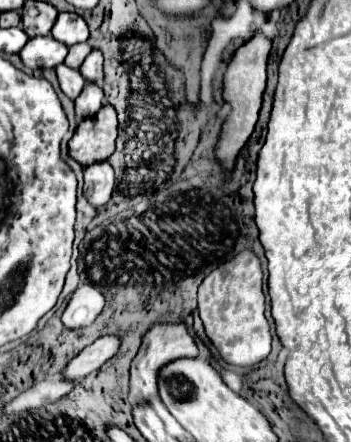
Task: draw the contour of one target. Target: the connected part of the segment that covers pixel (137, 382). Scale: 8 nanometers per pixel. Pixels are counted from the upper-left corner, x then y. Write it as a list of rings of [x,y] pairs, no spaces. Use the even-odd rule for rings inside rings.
[[[156,324],[144,336],[136,358],[132,360],[132,370],[130,370],[132,404],[150,404],[152,398],[158,396],[158,376],[164,364],[170,364],[172,360],[178,360],[178,358],[196,358],[196,356],[198,356],[198,348],[184,324]]]

